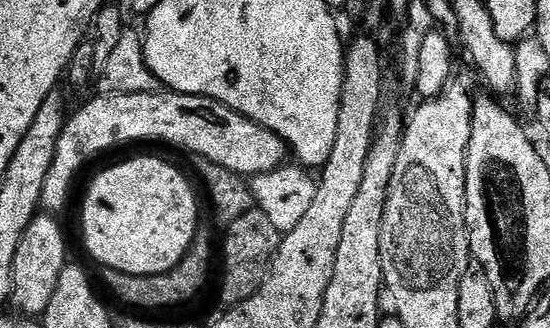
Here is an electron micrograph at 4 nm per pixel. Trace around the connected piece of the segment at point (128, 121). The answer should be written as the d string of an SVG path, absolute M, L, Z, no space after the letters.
M163 91L161 93L111 93L97 95L78 114L67 120L64 131L56 143L56 157L52 159L52 167L48 170L48 179L44 179L41 208L47 214L61 214L61 209L70 201L70 188L78 177L78 172L93 159L97 153L106 153L113 145L126 145L129 141L163 141L166 145L175 145L178 149L187 149L188 154L204 156L212 163L238 173L245 179L253 179L273 169L280 169L288 161L288 146L280 135L268 131L260 123L232 111L224 103L211 97L188 95Z

